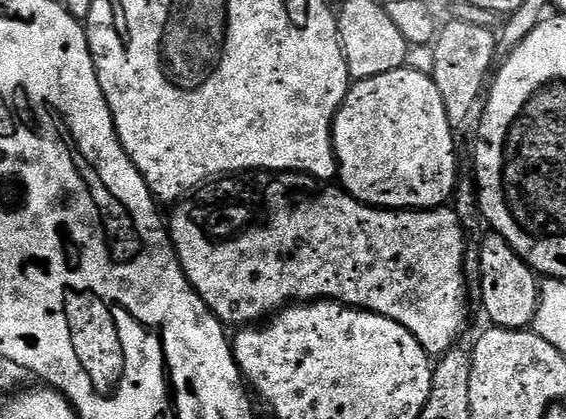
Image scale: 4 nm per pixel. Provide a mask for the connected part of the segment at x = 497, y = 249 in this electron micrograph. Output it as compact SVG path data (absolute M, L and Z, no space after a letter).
M494 233L484 234L481 245L481 277L477 294L483 298L483 311L496 327L521 331L530 328L535 321L539 304L539 284L536 272L523 262L522 257L511 248L505 237Z

